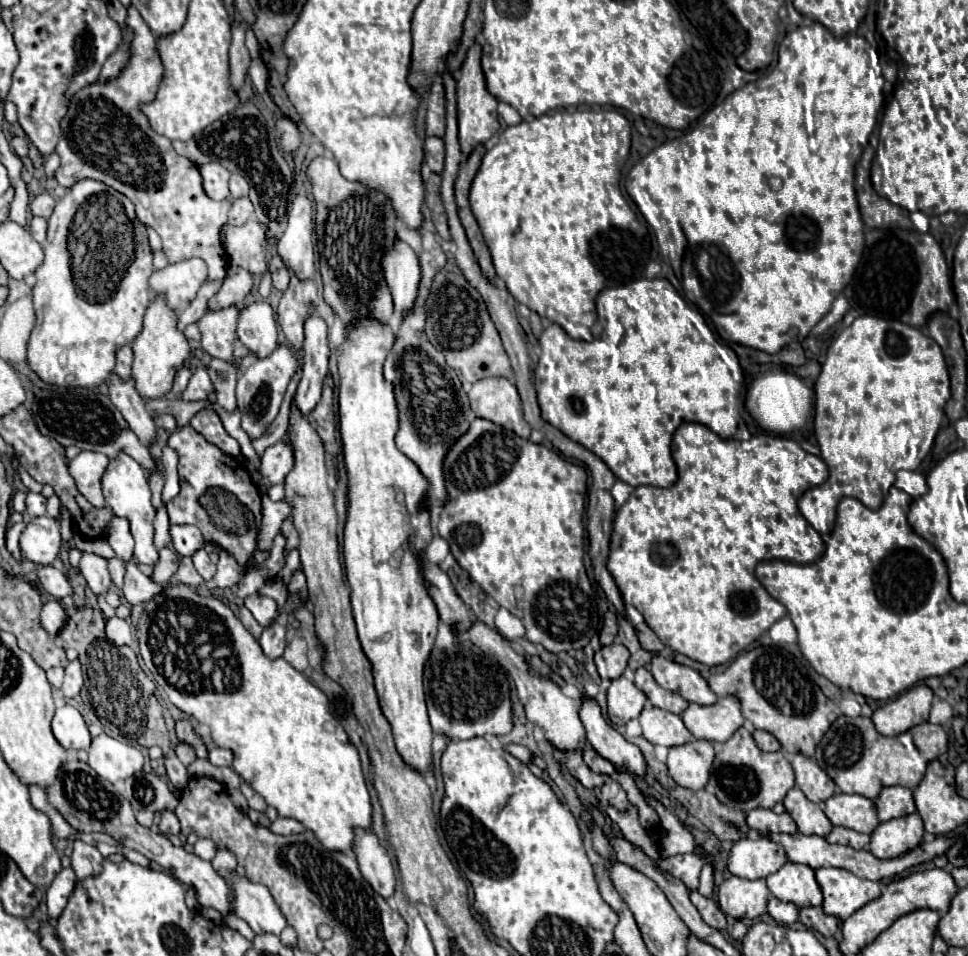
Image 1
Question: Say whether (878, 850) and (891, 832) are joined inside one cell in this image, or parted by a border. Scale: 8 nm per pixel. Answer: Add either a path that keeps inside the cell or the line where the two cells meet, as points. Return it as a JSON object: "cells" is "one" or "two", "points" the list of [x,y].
{"cells":"one","points":[[885,840]]}

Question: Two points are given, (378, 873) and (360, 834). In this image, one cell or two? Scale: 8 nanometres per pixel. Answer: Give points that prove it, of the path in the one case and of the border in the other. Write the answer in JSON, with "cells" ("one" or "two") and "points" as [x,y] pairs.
{"cells":"one","points":[[379,872]]}

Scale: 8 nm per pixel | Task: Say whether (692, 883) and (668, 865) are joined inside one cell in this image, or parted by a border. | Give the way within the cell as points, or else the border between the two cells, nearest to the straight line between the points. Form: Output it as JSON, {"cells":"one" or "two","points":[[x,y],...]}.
{"cells":"one","points":[[690,871]]}

